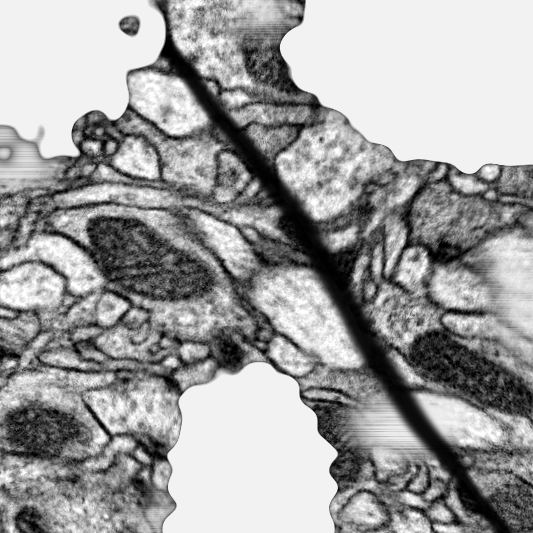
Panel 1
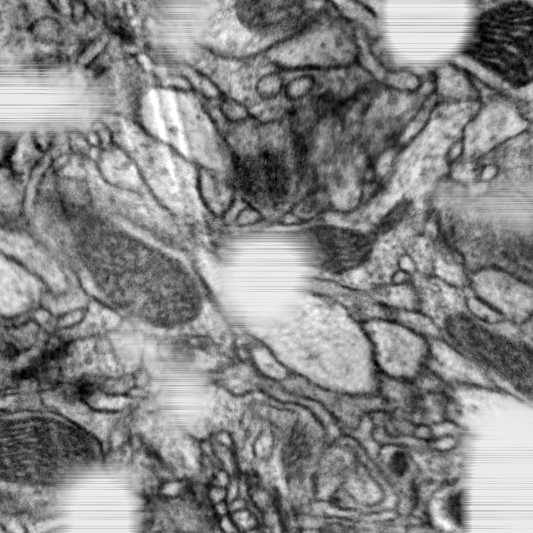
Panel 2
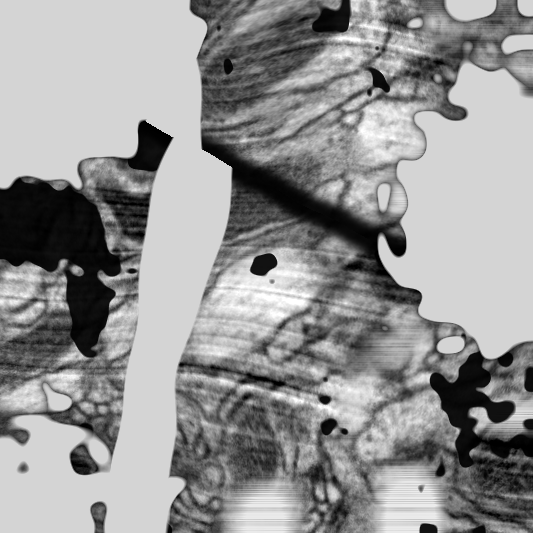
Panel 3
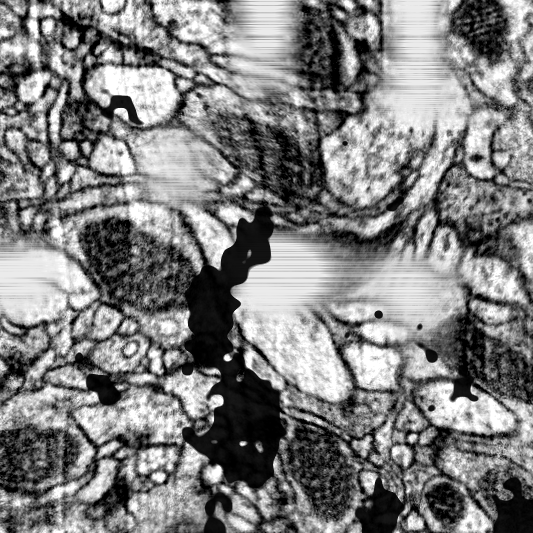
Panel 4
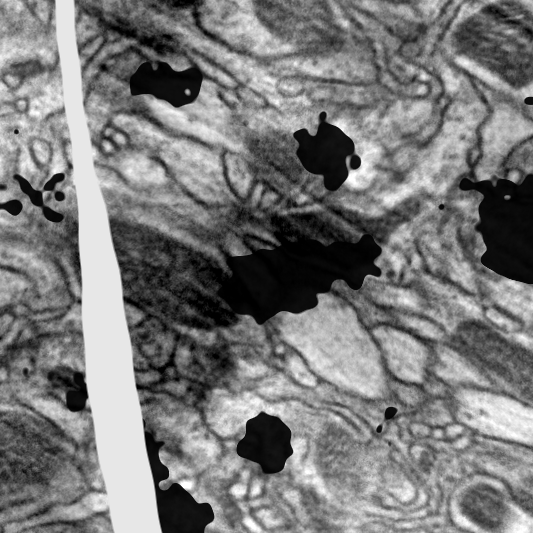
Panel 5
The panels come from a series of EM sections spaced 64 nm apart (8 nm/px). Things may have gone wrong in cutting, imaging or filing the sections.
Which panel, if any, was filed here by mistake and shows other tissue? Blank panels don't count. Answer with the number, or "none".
none

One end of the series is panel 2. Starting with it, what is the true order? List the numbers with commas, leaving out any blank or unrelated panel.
2, 5, 3, 4, 1

